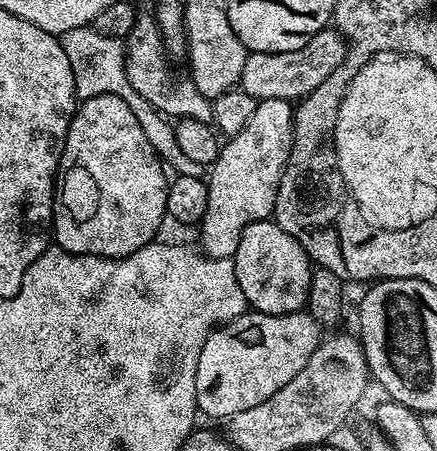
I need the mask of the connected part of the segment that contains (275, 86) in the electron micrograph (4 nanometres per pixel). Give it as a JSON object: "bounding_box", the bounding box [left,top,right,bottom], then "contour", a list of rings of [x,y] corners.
{"bounding_box":[240,27,346,103],"contour":[[[333,27],[321,29],[300,51],[284,51],[283,53],[251,53],[247,52],[244,63],[244,75],[240,88],[248,91],[257,101],[264,99],[284,99],[291,103],[308,96],[346,57],[346,42],[341,33]]]}

